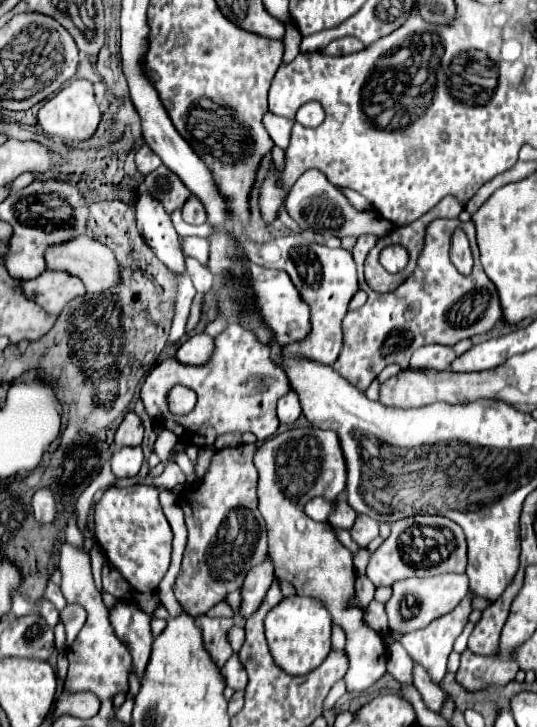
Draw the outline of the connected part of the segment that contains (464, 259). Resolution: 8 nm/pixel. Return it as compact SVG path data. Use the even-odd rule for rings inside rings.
M461 231L461 235L453 235L451 237L451 261L453 261L453 265L457 267L459 273L463 273L463 275L471 273L473 259L471 259L469 241L467 241L463 231Z

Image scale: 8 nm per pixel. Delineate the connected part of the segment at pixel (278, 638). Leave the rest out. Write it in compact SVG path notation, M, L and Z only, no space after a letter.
M285 597L265 617L265 637L275 665L289 675L305 675L317 669L331 651L331 615L321 601L313 597Z

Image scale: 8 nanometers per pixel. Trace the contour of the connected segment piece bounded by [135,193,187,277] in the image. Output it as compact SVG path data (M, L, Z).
M149 193L137 195L137 229L141 231L147 245L153 249L153 253L167 265L167 269L179 277L185 275L185 257L181 253L179 235L171 223L171 217L167 217L163 205L155 201Z

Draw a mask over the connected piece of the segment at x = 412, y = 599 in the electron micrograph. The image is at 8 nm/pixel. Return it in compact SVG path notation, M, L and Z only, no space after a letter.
M443 573L443 575L425 577L425 579L413 577L413 579L397 581L393 585L393 597L385 605L387 615L389 615L389 629L401 631L401 633L411 633L411 631L423 629L433 619L455 609L467 593L469 593L469 589L467 589L467 575L465 573Z

